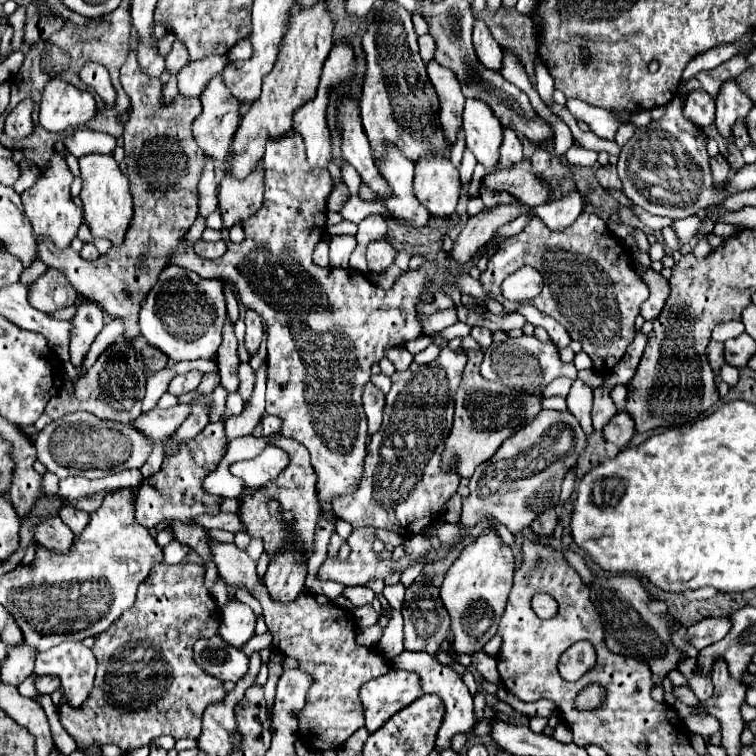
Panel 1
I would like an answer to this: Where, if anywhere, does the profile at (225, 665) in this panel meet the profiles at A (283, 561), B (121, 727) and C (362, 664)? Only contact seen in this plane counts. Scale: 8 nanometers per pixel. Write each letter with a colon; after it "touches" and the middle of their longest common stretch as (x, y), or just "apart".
A: apart
B: touches (196, 662)
C: apart

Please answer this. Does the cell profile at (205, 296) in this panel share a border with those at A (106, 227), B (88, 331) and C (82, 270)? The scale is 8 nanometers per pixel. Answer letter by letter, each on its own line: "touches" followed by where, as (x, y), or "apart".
A: apart
B: apart
C: touches (144, 300)

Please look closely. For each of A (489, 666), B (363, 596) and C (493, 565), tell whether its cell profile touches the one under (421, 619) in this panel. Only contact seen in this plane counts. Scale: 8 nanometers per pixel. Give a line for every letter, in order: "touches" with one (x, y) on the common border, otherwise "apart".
A: apart
B: apart
C: touches (445, 610)

